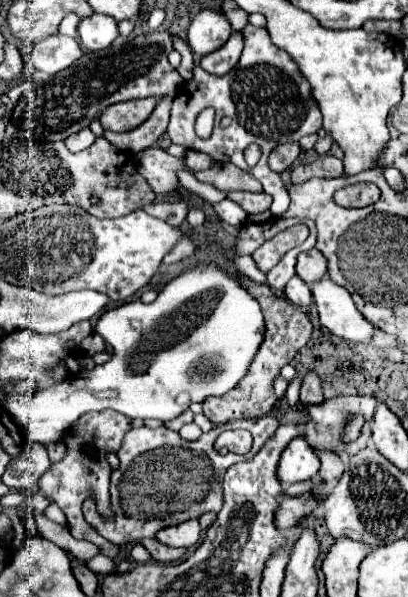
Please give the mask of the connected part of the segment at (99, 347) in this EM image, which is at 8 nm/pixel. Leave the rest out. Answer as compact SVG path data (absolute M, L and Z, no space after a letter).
M94 333L92 337L86 337L86 339L82 341L82 351L84 351L84 353L88 353L88 355L94 355L94 353L104 351L104 349L106 349L104 339L100 339L96 333Z

